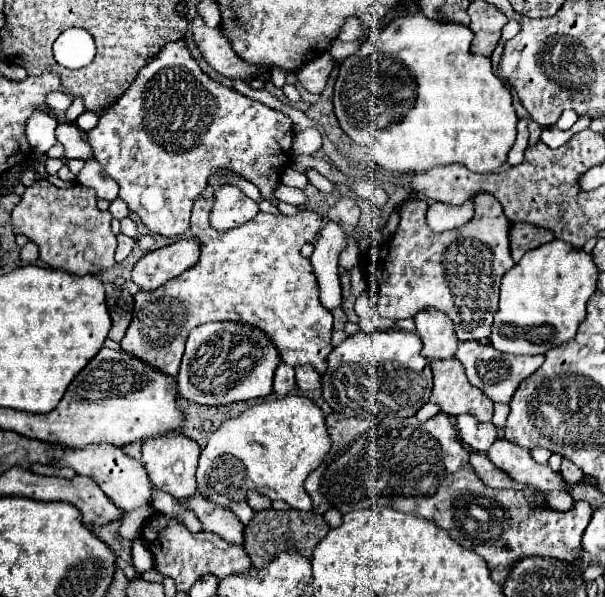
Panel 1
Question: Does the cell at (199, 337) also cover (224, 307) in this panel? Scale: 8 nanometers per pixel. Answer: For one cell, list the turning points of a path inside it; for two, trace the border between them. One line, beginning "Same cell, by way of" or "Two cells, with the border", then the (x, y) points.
Two cells, with the border (177, 376), (181, 359), (185, 352), (188, 334), (202, 324), (208, 322), (239, 322), (240, 324), (247, 324), (261, 330), (269, 339)

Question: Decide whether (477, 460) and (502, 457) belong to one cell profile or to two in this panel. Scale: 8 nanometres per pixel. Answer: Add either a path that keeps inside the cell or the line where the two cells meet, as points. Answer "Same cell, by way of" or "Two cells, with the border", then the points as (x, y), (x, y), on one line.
Two cells, with the border (486, 453), (488, 458), (500, 470), (506, 472), (511, 479), (525, 485)

